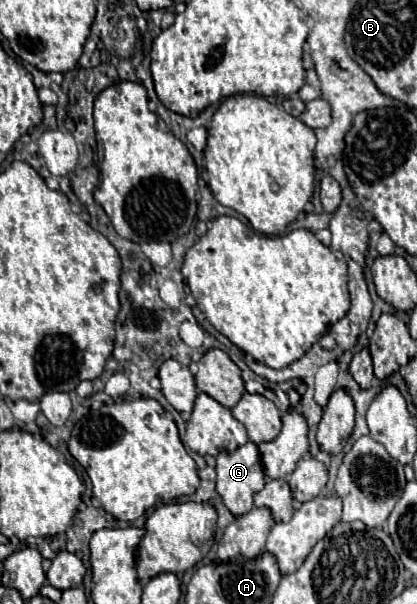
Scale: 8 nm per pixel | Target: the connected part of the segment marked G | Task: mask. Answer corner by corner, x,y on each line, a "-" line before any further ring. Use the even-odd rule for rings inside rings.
248,440
244,446
238,446
236,450
230,450
230,452
220,452
216,456
216,490
218,494
222,496
224,504
228,506
228,510
238,516
238,514
244,514
248,512
254,502
254,494
258,490
264,488
266,480
264,480
264,466
262,466
262,460
260,460
260,452
258,452
258,444

